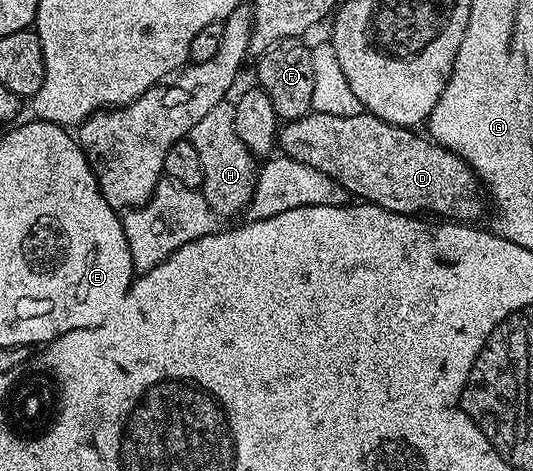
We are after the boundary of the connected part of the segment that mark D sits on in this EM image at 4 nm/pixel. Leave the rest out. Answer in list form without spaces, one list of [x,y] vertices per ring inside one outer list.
[[[313,111],[302,119],[286,121],[279,126],[278,149],[283,156],[297,161],[303,168],[317,169],[330,175],[330,179],[338,182],[349,195],[369,205],[377,205],[395,213],[435,215],[437,218],[451,219],[456,223],[479,222],[479,217],[484,213],[485,194],[482,192],[482,182],[477,173],[449,149],[437,145],[427,136],[419,137],[416,133],[419,132],[402,125],[386,123],[367,111],[352,115]]]

